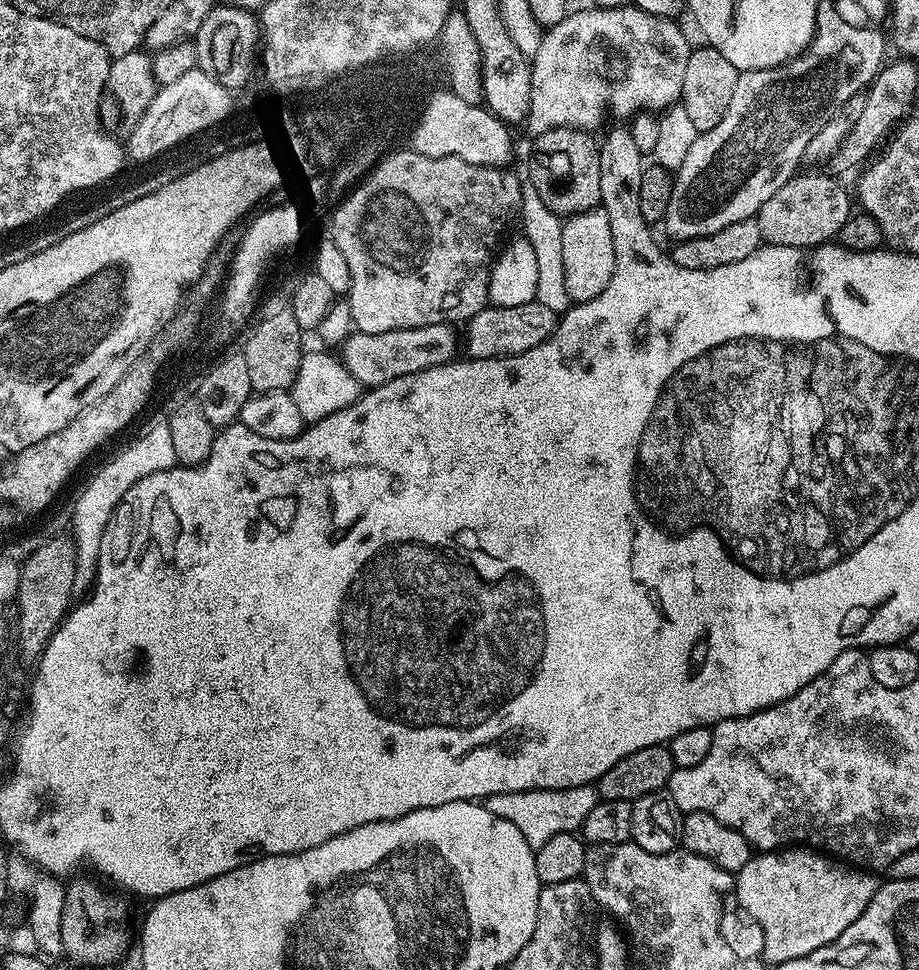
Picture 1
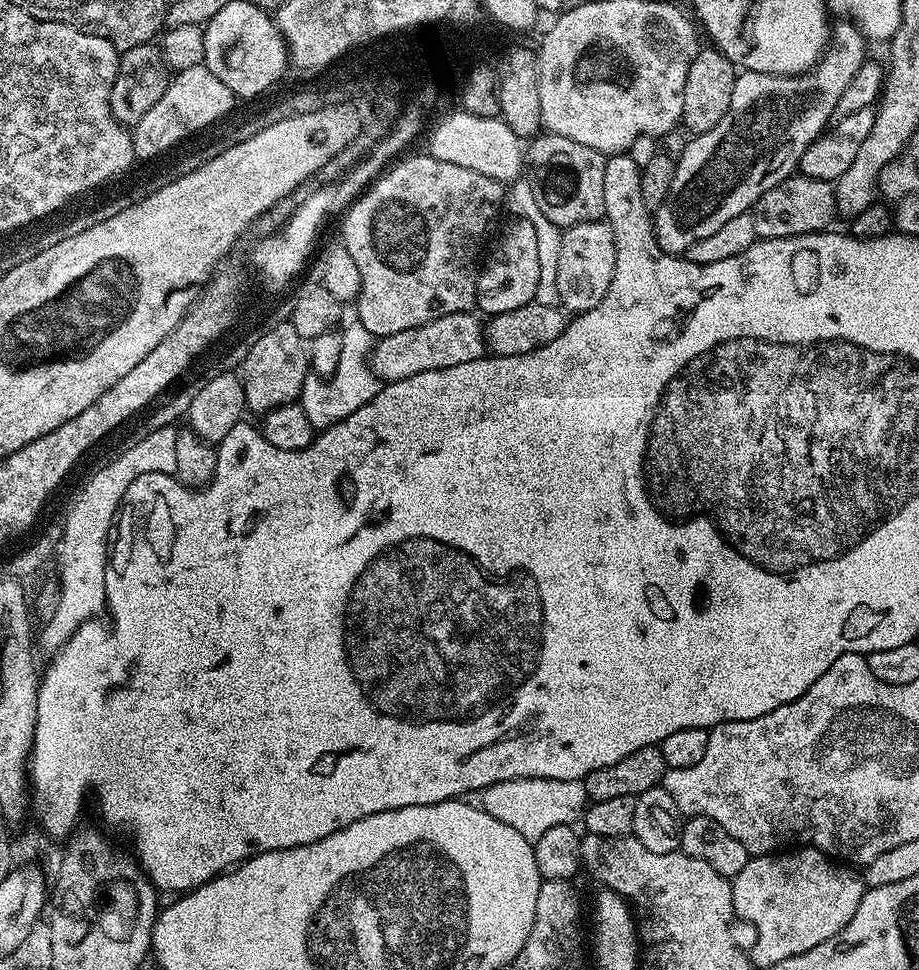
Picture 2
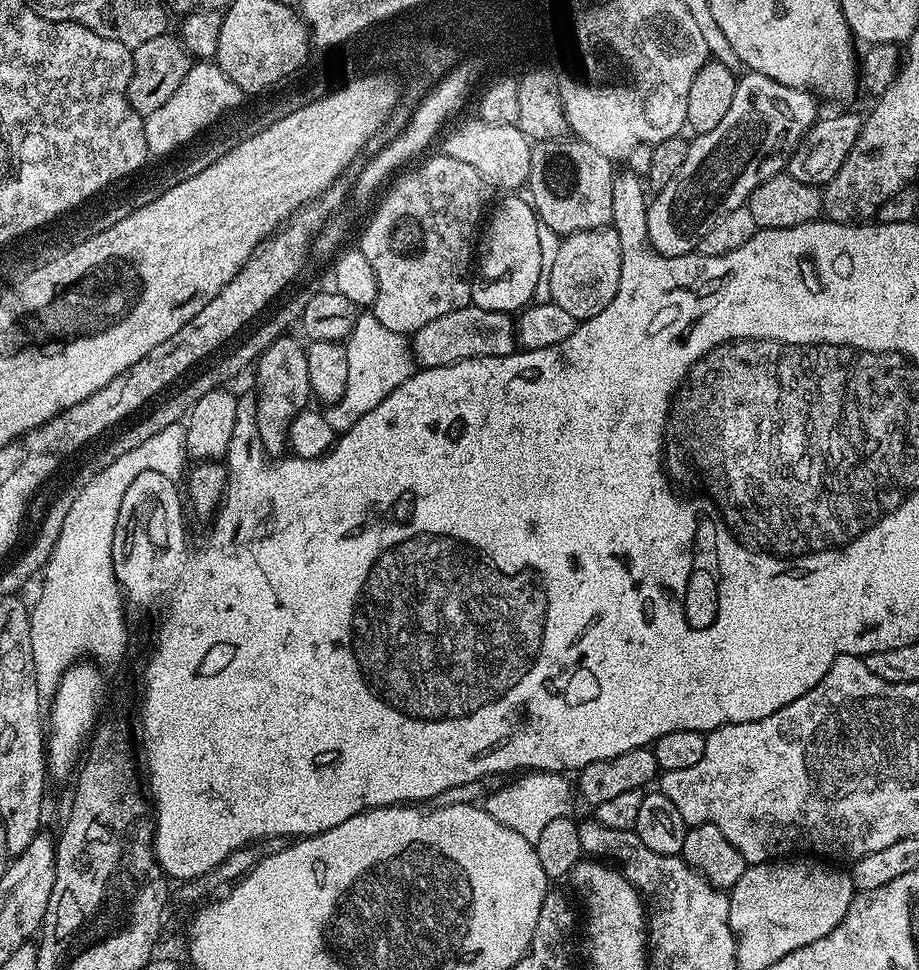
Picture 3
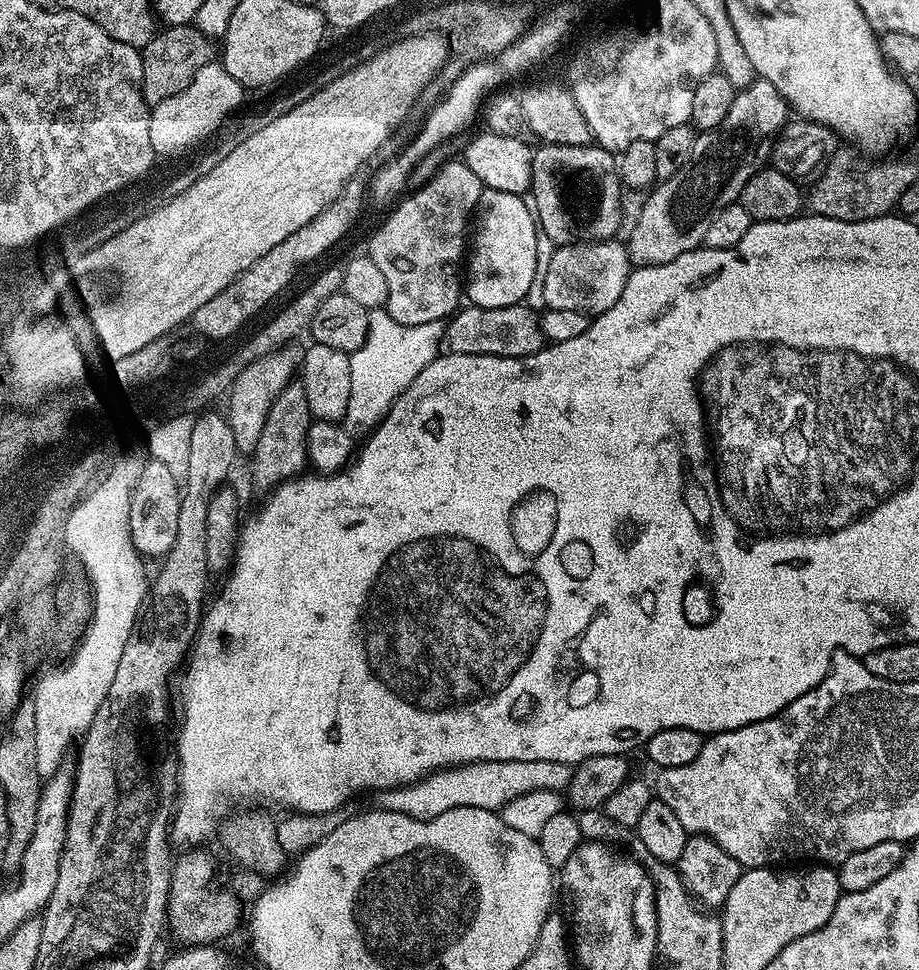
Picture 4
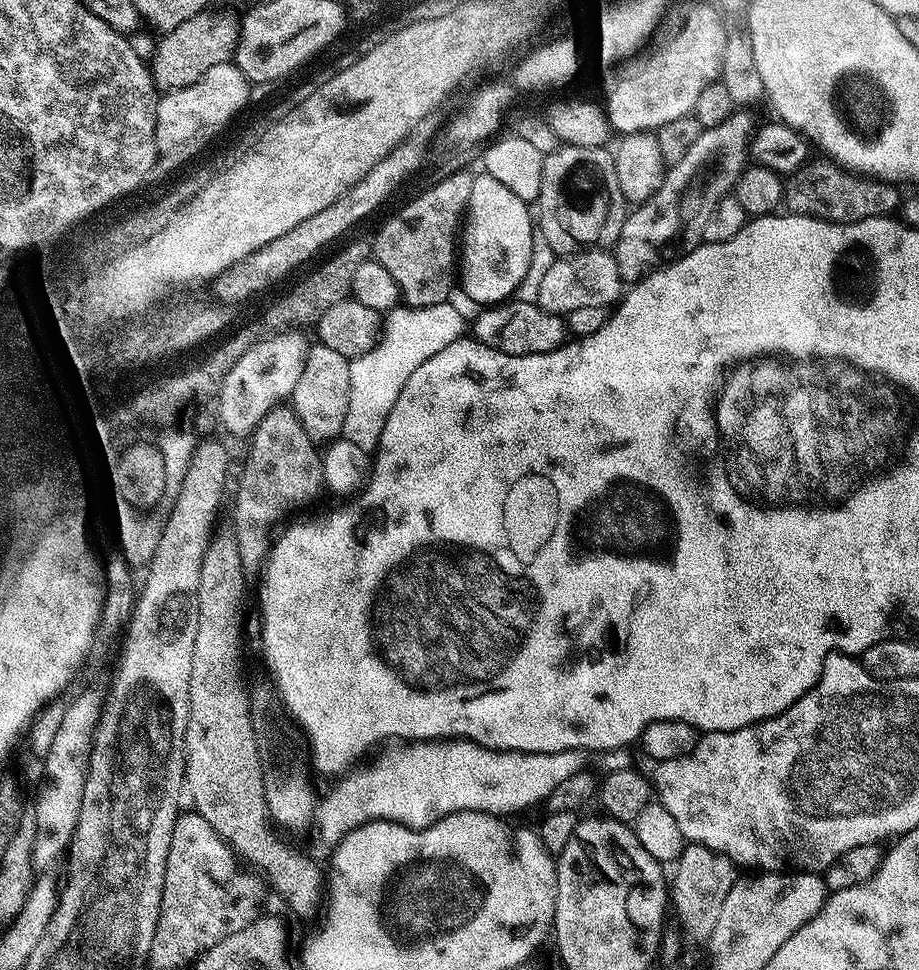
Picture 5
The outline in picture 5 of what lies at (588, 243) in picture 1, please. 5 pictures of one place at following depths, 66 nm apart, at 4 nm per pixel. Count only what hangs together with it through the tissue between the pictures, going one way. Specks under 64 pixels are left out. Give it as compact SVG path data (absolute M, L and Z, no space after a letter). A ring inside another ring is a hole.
M603 247L585 248L579 252L557 255L549 269L542 274L536 303L548 312L566 314L581 306L598 306L607 309L615 305L622 296L620 266L615 255ZM556 259L556 260L555 260ZM621 287L621 288L620 288Z

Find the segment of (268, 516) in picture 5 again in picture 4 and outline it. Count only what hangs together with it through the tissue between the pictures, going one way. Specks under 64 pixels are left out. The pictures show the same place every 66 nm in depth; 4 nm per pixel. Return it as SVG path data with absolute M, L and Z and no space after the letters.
M292 382L281 390L269 406L269 416L262 427L261 437L254 441L252 452L252 480L265 490L291 480L305 471L308 461L308 426L310 413L306 402L306 390Z

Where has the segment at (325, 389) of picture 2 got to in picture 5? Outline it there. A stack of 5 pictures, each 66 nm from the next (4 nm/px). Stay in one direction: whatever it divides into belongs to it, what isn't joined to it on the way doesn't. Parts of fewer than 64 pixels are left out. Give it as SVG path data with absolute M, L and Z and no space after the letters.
M447 302L426 308L391 308L383 317L380 339L376 345L347 365L348 398L342 417L343 439L354 442L354 446L362 446L366 453L375 450L382 426L386 426L386 418L390 410L394 410L398 394L402 394L406 386L406 378L410 378L410 374L414 374L414 370L418 370L426 358L434 358L438 350L446 350L450 342L461 339L465 332L466 321Z

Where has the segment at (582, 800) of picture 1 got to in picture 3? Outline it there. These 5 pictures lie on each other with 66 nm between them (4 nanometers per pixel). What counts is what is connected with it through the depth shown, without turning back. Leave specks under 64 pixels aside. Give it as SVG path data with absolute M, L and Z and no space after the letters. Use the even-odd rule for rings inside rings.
M525 771L517 775L509 784L496 788L488 797L482 800L482 807L490 814L490 818L498 818L502 826L510 826L514 834L522 834L522 838L536 841L538 834L554 818L572 816L572 796L574 800L574 784L568 781L567 775L558 772L533 772ZM517 779L517 780L516 780ZM485 799L485 800L484 800Z

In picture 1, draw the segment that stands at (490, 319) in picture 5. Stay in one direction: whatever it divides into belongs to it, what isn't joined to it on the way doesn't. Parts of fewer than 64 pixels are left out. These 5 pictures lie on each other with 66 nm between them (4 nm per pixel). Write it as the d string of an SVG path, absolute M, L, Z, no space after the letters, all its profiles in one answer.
M431 324L406 330L386 330L386 334L356 332L342 345L342 363L346 371L365 389L377 388L386 382L394 382L394 378L418 374L422 370L449 363L458 352L456 331L451 324Z

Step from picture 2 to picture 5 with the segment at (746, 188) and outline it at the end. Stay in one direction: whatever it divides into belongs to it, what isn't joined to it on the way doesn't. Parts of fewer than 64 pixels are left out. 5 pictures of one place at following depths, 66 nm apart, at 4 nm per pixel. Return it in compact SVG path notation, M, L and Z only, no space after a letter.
M743 110L733 112L726 122L713 128L704 129L704 133L690 146L686 158L682 162L671 165L664 173L662 186L648 200L633 207L624 219L622 234L614 245L614 255L620 266L620 279L624 282L635 282L648 275L649 272L677 259L681 253L690 252L704 239L706 222L714 214L720 201L735 189L736 183L750 164L750 149L754 137L752 116Z

